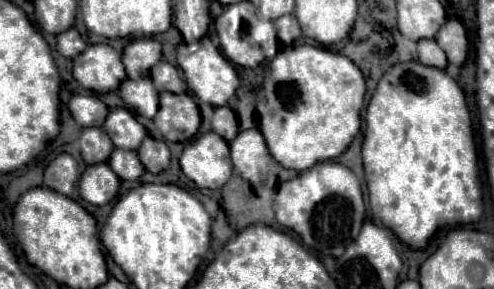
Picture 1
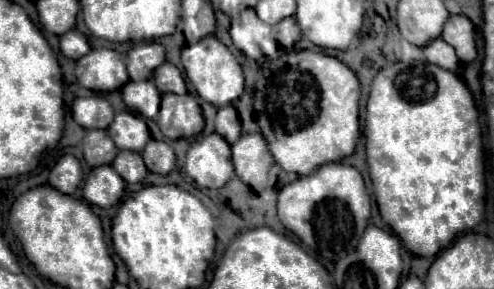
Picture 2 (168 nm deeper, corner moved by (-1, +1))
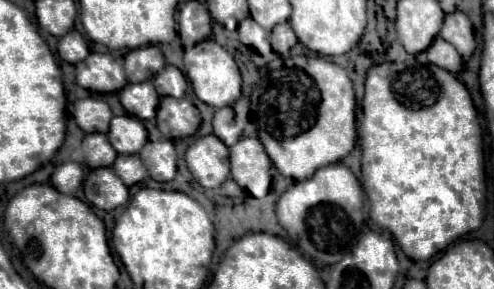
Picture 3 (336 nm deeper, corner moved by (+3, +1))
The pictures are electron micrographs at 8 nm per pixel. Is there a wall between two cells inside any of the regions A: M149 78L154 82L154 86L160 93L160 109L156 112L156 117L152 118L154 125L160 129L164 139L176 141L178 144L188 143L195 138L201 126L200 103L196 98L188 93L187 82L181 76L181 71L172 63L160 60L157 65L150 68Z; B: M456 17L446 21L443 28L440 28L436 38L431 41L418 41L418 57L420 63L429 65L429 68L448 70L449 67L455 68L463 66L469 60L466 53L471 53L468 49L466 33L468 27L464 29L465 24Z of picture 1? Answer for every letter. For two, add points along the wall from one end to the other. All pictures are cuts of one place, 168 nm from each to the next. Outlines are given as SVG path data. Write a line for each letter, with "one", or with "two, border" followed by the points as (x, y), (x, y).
A: two, border (159, 92), (173, 92), (187, 92)
B: two, border (435, 39), (435, 42), (446, 54), (450, 66)

